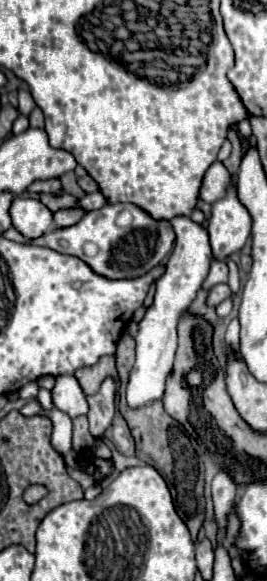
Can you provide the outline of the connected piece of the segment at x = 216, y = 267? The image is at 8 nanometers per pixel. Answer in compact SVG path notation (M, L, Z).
M213 260L211 270L209 270L209 274L207 274L205 282L203 282L203 288L209 290L209 288L213 288L215 284L227 282L227 278L229 278L229 268L227 268L227 264L225 264L225 262L217 262L217 260Z

